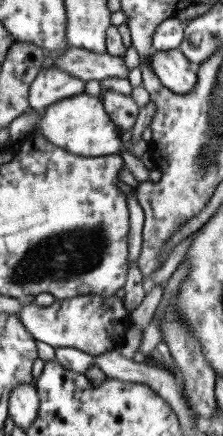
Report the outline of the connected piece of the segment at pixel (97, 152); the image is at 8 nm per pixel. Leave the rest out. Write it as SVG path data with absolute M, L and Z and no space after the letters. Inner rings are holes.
M84 92L55 101L43 109L39 118L39 132L52 145L79 157L100 157L127 151L138 158L149 146L142 139L137 140L136 143L132 143L131 140L123 143L119 138L121 131L107 116L100 98Z

